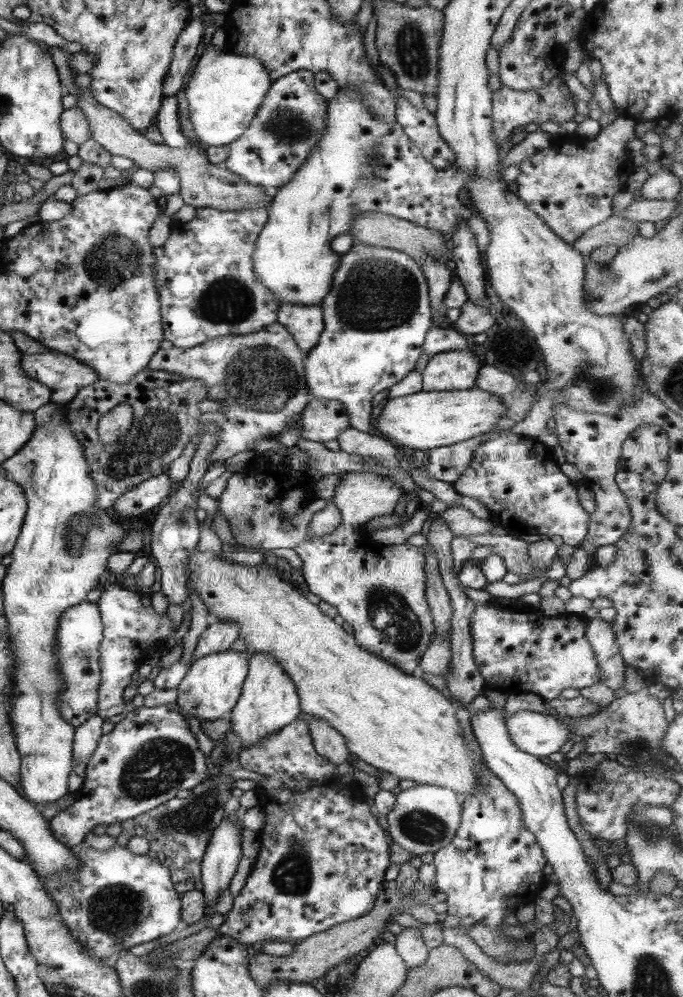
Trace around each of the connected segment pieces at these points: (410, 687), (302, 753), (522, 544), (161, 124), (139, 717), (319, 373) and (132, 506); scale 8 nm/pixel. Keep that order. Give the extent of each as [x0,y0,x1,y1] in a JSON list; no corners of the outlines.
[[186,550,481,798],[218,719,394,949],[460,533,539,575],[155,95,194,149],[48,703,208,849],[303,241,434,434],[110,473,177,518]]

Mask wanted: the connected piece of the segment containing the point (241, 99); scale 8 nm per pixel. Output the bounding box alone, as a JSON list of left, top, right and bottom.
[185,43,272,148]

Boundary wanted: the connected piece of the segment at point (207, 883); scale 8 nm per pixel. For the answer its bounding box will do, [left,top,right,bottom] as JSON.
[201,816,243,904]

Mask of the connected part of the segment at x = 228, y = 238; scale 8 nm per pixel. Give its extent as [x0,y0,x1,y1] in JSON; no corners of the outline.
[153,208,280,349]

